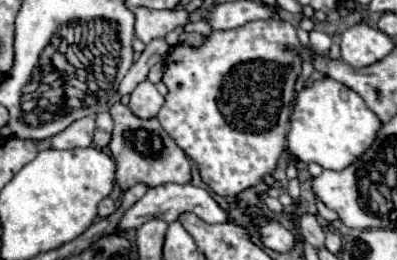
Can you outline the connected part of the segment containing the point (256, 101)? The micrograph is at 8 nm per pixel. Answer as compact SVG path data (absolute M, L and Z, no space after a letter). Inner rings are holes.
M271 19L251 21L227 31L213 29L199 47L175 45L165 57L163 83L167 87L167 95L157 119L185 151L185 155L197 165L201 179L217 195L239 195L241 191L255 187L265 175L275 173L277 161L285 151L289 101L301 75L303 59L297 51L299 45L297 31L291 23Z

